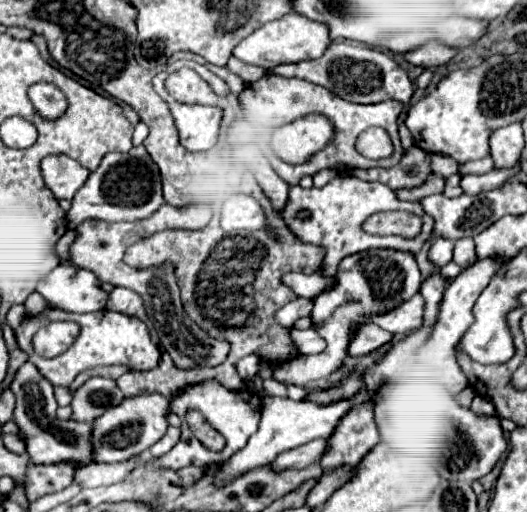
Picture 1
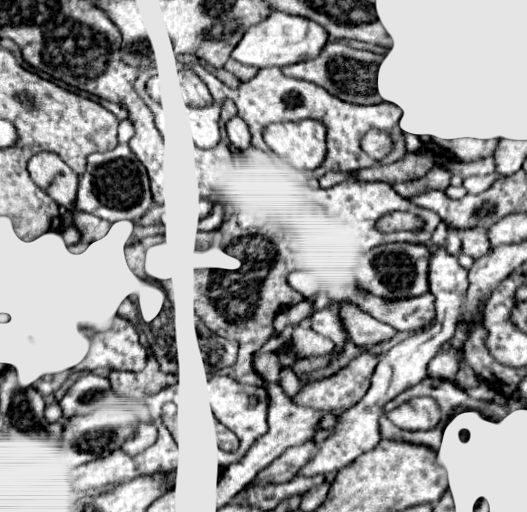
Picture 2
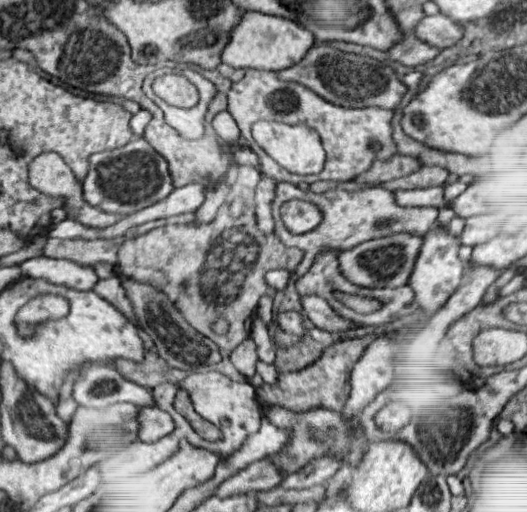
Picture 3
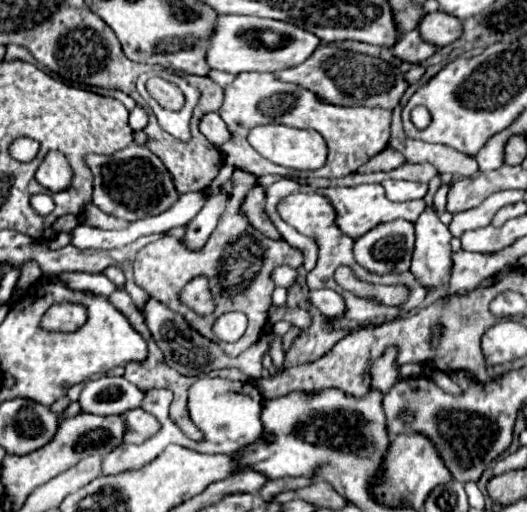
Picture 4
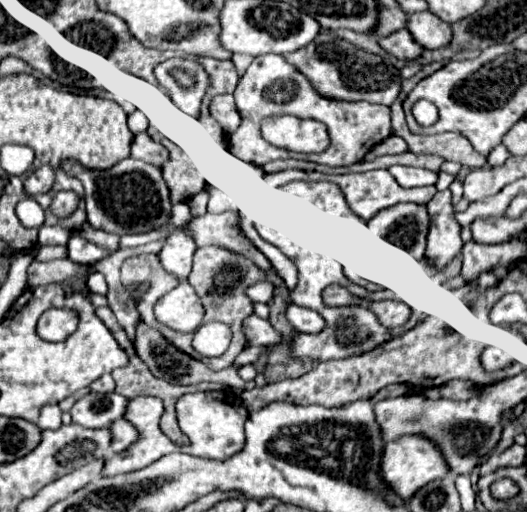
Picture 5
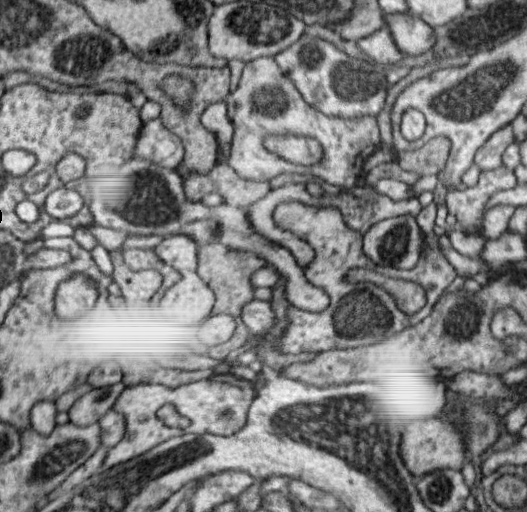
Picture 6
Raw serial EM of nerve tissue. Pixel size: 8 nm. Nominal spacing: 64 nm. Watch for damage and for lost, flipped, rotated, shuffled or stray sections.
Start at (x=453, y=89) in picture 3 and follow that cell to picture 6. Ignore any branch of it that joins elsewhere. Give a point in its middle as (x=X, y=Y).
(x=469, y=104)

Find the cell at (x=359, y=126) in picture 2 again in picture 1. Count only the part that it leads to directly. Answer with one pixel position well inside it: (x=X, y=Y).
(x=273, y=101)

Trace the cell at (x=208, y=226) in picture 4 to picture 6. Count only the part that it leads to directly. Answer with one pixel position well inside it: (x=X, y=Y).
(x=179, y=253)

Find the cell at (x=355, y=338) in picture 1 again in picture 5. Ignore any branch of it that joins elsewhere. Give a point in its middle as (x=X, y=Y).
(x=302, y=319)

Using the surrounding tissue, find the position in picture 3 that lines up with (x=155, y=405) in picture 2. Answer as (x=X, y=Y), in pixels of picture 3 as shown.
(x=170, y=397)

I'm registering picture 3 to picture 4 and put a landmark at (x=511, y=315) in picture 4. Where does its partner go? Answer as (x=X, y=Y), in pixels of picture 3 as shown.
(x=511, y=323)

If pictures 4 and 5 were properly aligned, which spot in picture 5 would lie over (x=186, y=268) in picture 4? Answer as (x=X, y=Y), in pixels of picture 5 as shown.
(x=169, y=282)

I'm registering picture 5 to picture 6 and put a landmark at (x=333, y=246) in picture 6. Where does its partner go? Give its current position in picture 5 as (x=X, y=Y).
(x=312, y=261)

